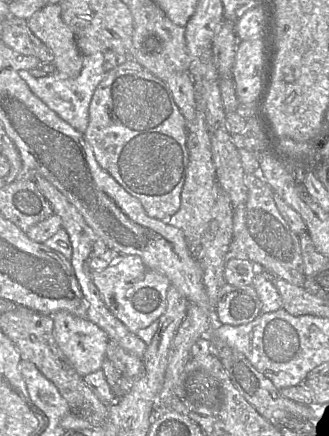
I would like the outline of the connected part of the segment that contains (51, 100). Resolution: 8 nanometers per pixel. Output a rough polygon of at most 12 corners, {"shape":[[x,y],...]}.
{"shape":[[103,52],[84,55],[74,78],[18,74],[30,90],[85,134],[92,97],[106,75]]}

